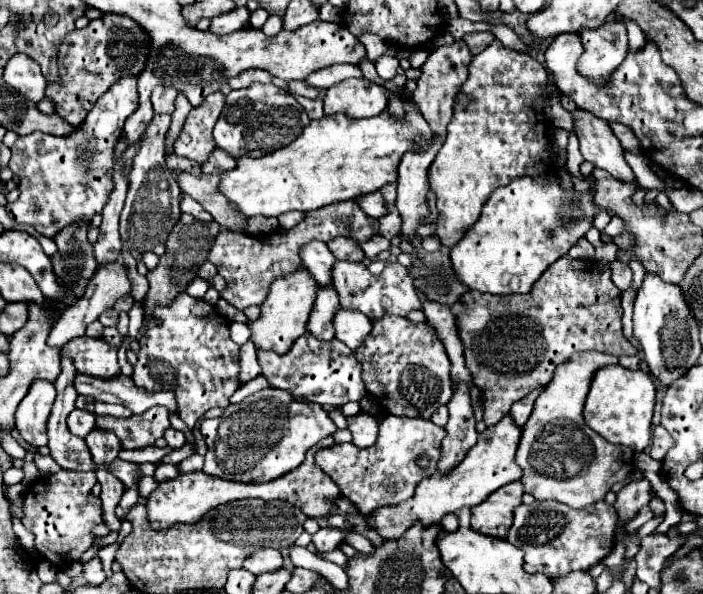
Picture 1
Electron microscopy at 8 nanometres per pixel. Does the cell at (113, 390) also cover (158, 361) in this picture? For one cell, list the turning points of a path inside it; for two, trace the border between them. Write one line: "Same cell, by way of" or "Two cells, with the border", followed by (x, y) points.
Two cells, with the border (131, 377), (138, 387), (146, 389), (146, 391), (174, 392), (175, 396), (177, 397), (180, 415)

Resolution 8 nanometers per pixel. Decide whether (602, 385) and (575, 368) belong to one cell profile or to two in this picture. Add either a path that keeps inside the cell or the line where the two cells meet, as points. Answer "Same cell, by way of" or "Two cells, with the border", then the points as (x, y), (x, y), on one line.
Two cells, with the border (618, 364), (602, 367), (594, 375), (584, 405), (583, 416), (586, 425), (593, 429), (600, 437), (603, 437), (610, 443), (626, 446), (635, 452)

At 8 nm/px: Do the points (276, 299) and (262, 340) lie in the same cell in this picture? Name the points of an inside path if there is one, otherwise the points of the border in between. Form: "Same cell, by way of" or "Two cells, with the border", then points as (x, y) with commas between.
Same cell, by way of (272, 320)

